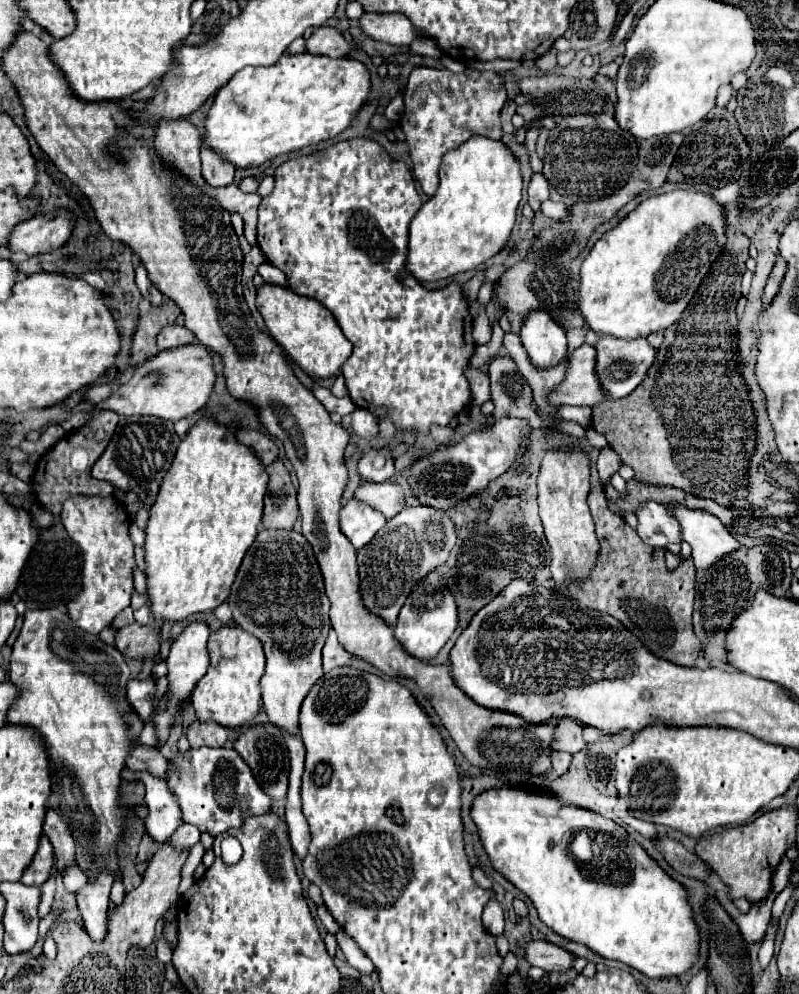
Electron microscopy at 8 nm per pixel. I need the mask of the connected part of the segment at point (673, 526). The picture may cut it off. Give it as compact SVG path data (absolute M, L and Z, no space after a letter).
M648 500L638 506L636 510L638 518L638 536L646 540L648 546L668 546L670 542L682 542L680 540L680 526L674 516L666 512L664 504L658 504L654 500Z

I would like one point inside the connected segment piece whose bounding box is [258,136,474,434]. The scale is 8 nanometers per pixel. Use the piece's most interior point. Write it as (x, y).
(336, 223)

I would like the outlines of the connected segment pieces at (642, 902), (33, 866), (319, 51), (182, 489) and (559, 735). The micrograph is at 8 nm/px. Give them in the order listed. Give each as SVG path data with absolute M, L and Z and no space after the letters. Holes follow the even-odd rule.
M516 788L482 792L474 800L472 818L480 830L492 866L532 900L538 918L556 934L584 944L604 958L624 962L648 978L680 976L696 962L698 928L692 920L686 888L672 880L616 822L578 806L566 806L554 796ZM580 830L586 830L592 836L594 858L588 864L576 862L568 850L568 842L572 842Z
M40 836L38 842L38 850L30 862L30 866L24 870L24 876L20 878L22 884L28 886L42 886L52 870L52 858L54 858L54 850L50 848L50 840L46 840L46 836Z
M314 28L312 36L306 40L304 52L312 56L330 56L330 58L342 58L354 48L354 44L348 44L340 32L334 28Z
M202 418L200 422L196 422L190 432L186 434L186 438L180 442L178 452L174 456L174 462L170 466L170 470L166 472L162 484L160 484L160 492L156 496L156 502L150 508L150 520L146 524L146 542L144 542L144 562L146 562L146 596L150 600L150 610L156 622L182 622L192 614L198 612L210 612L216 610L220 604L226 602L226 598L230 596L230 588L232 582L236 578L236 572L242 564L242 558L246 554L246 550L250 548L250 544L256 538L258 532L258 524L262 522L262 498L266 492L266 484L268 484L268 474L264 472L264 466L260 464L260 460L254 456L254 452L250 452L250 448L246 448L244 444L238 444L234 440L234 430L222 424L214 424L212 418Z
M560 720L556 730L554 730L554 740L550 744L551 749L578 753L586 748L584 736L582 736L582 726L576 724L574 720Z

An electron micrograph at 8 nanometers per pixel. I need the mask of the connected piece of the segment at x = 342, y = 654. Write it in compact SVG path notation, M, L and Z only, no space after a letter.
M330 630L326 644L324 644L324 672L330 672L336 666L344 666L352 656L338 644L336 632Z

